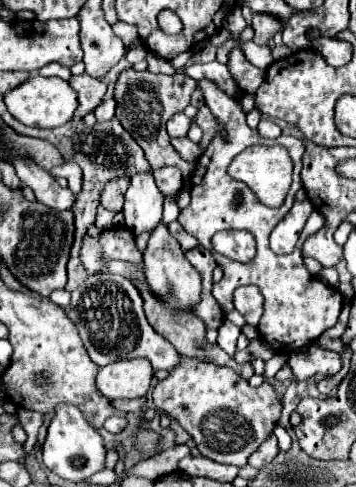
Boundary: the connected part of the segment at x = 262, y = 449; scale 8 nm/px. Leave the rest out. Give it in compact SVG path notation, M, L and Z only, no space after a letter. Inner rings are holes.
M272 434L272 436L268 436L266 442L262 442L262 444L258 446L258 450L248 458L248 464L254 466L254 468L262 468L262 466L266 466L276 454L278 454L278 440L276 440L276 436Z

